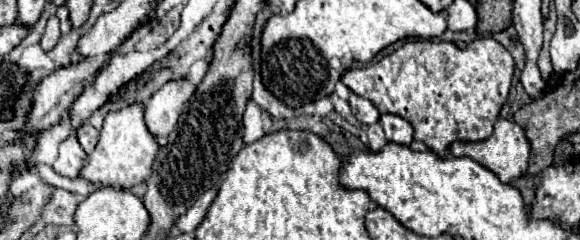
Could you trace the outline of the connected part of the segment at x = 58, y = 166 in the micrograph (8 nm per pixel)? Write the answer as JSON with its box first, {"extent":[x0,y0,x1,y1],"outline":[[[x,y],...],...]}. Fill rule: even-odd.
{"extent":[54,134,86,178],"outline":[[[72,134],[68,136],[62,144],[60,144],[60,154],[54,162],[54,172],[58,172],[60,176],[66,178],[76,178],[82,170],[82,166],[86,164],[86,152],[82,150],[78,138]]]}

